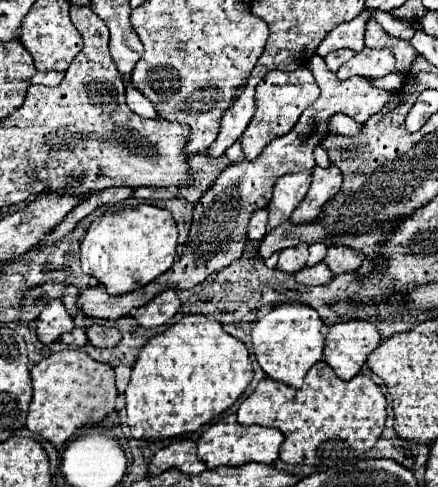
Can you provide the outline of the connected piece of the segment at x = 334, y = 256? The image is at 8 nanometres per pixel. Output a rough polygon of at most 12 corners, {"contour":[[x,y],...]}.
{"contour":[[330,246],[326,264],[334,276],[355,272],[362,258],[344,246]]}

